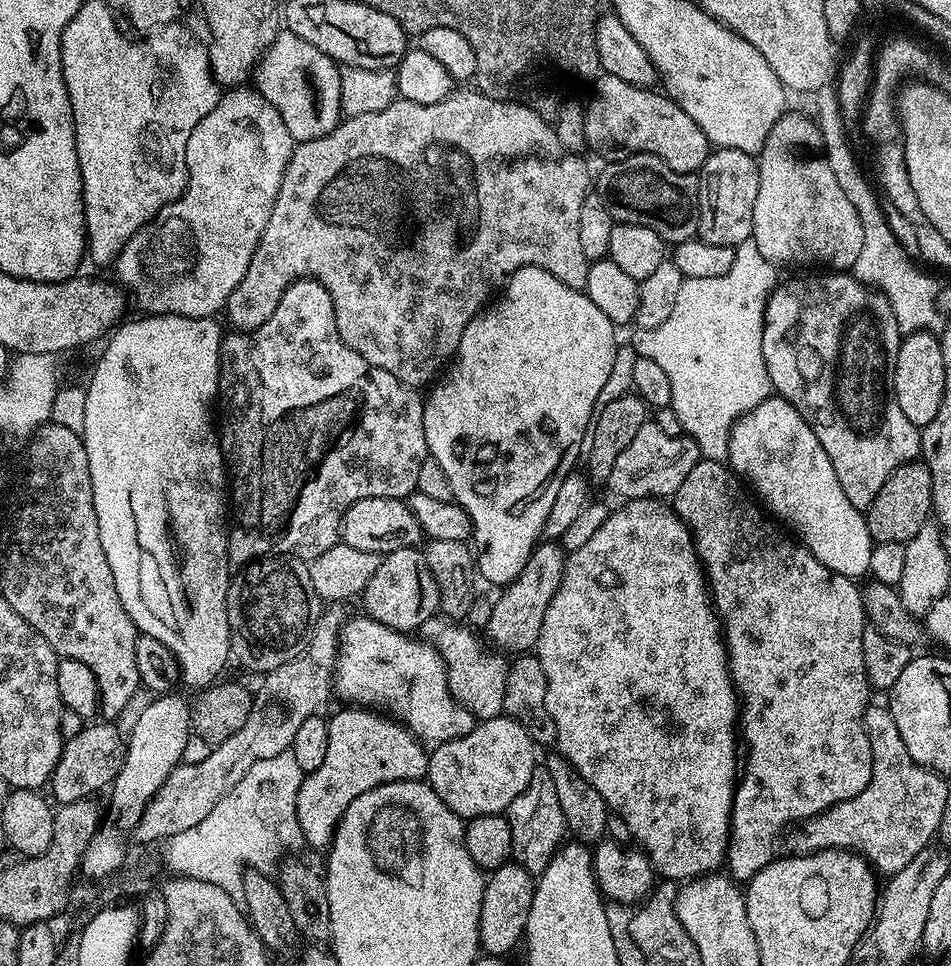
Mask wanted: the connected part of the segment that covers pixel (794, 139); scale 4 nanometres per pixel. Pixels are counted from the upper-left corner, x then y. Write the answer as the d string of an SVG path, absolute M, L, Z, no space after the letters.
M786 112L778 122L775 123L774 129L767 135L766 142L763 144L763 150L758 154L759 166L759 188L758 196L756 196L756 204L753 214L753 230L752 237L764 258L772 263L774 267L783 268L783 266L804 266L806 264L826 264L828 268L837 271L847 271L853 269L856 258L860 255L862 242L864 242L862 224L856 213L856 209L850 204L844 195L835 175L833 175L830 166L823 154L821 134L817 125L808 117L808 119L800 114L791 114Z

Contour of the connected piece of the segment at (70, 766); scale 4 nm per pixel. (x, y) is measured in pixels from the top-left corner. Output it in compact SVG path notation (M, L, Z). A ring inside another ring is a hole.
M105 720L97 722L85 725L74 738L65 741L50 781L51 799L57 805L95 797L95 792L100 792L103 788L105 791L120 772L126 747L123 733L120 734L115 723Z

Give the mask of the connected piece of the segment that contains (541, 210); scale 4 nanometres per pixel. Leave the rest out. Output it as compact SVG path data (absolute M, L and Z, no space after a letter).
M454 90L442 98L442 102L433 104L419 104L397 98L393 104L386 106L386 110L378 110L378 114L349 116L341 119L340 125L330 130L330 134L296 144L286 166L286 174L282 174L276 201L270 210L270 222L266 222L266 230L262 230L262 238L250 258L250 266L246 266L246 274L242 274L242 282L238 282L238 286L234 286L228 295L226 313L231 327L237 332L253 332L262 326L262 322L266 322L266 318L270 318L278 306L280 296L295 280L317 280L326 286L334 302L340 340L346 342L350 350L362 354L366 362L398 378L400 384L421 386L455 357L456 347L468 323L493 299L492 292L499 293L523 264L538 266L554 274L558 282L566 282L566 286L584 290L590 261L586 254L582 254L578 217L582 215L582 202L594 184L593 177L588 177L588 164L583 160L585 157L565 152L558 142L555 127L533 108L515 104L512 100L495 100L482 95L479 90L471 91Z

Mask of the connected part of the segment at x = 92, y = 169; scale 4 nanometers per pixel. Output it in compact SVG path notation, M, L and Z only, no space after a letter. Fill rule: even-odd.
M84 10L76 15L74 23L65 26L60 39L62 74L74 114L78 166L84 187L86 256L96 264L109 265L115 261L124 243L143 224L153 219L171 200L181 196L188 185L186 142L194 126L214 110L221 98L222 88L212 76L205 45L199 44L191 30L182 25L180 22L164 25L164 53L161 56L151 56L146 49L131 44L104 16L98 17L96 24L88 24ZM186 74L194 74L194 80L186 82Z

